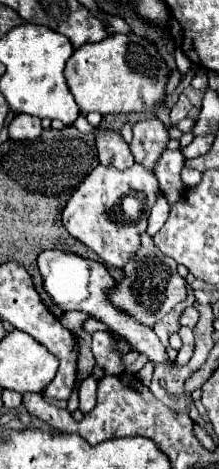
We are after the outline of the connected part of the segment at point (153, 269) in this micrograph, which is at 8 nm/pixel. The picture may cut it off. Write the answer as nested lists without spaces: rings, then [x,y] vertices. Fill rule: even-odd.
[[[141,233],[141,247],[137,255],[123,267],[123,279],[117,281],[117,287],[113,287],[113,291],[109,291],[109,301],[113,301],[117,309],[133,315],[137,323],[153,327],[179,301],[183,301],[185,295],[187,295],[187,283],[177,273],[177,263],[167,255],[161,255],[161,251],[157,251],[149,233]]]

